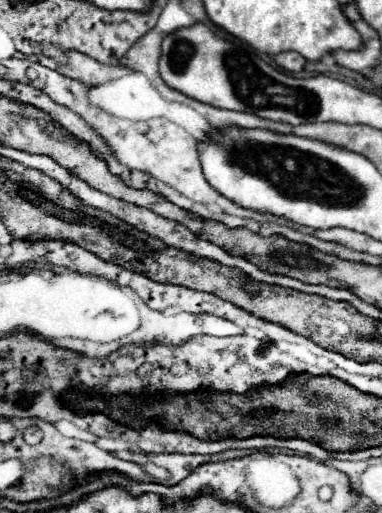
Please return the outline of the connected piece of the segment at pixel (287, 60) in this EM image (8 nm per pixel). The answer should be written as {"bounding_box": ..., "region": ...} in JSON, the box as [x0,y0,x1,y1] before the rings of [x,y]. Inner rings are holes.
{"bounding_box":[274,52,306,72],"region":[[[280,52],[274,60],[286,72],[300,72],[304,68],[304,64],[306,64],[306,58],[300,56],[298,52]]]}

